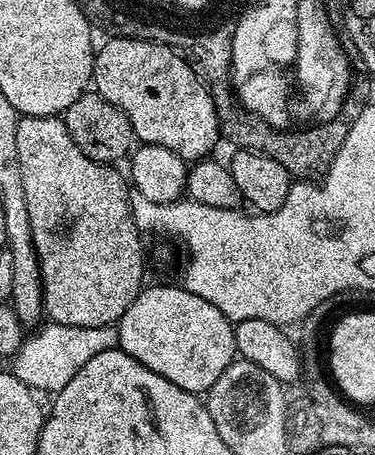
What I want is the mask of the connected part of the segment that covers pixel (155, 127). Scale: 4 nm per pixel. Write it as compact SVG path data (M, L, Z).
M131 36L106 39L106 44L96 49L93 57L92 87L111 106L123 110L133 127L134 137L141 144L166 147L186 162L196 162L208 157L219 141L219 107L211 93L205 89L202 77L184 55L154 40L135 40Z

